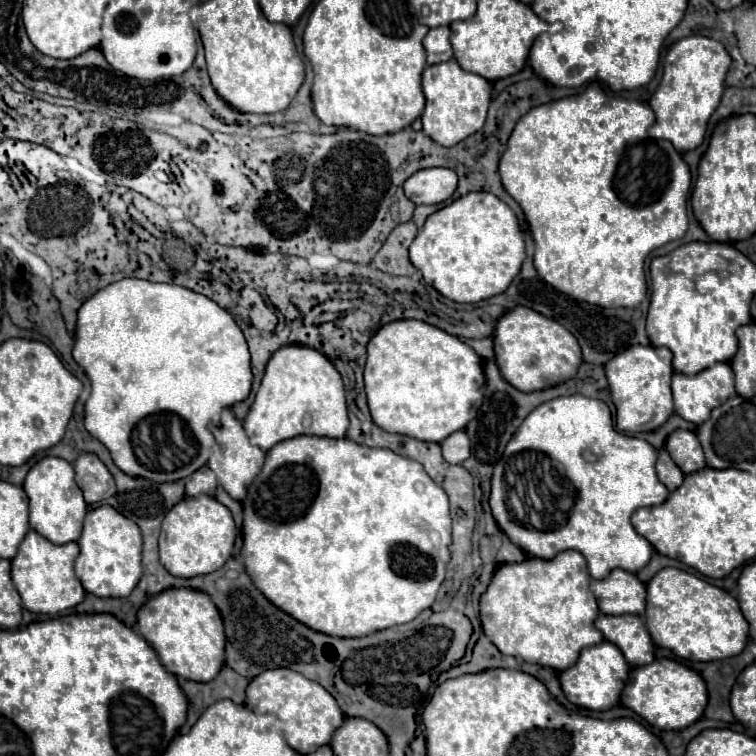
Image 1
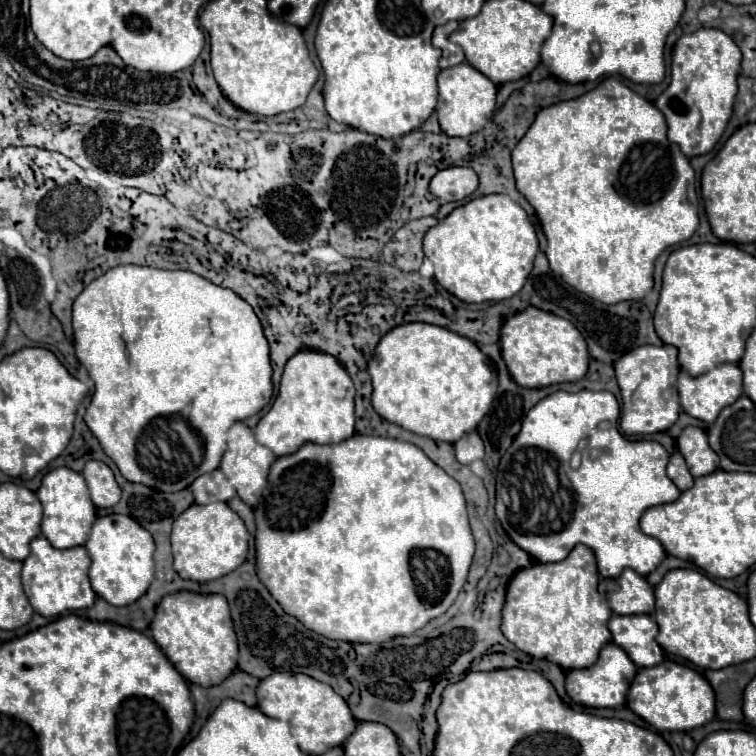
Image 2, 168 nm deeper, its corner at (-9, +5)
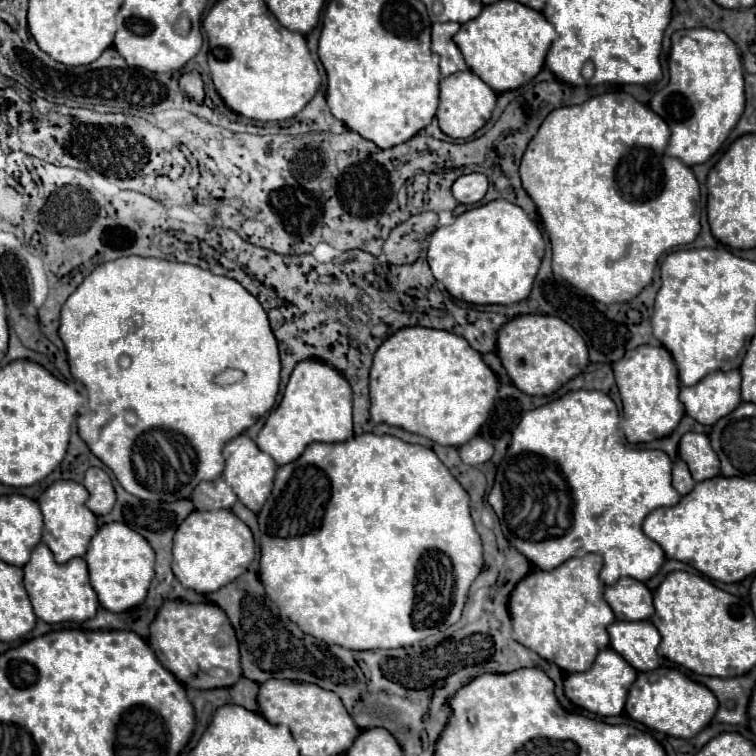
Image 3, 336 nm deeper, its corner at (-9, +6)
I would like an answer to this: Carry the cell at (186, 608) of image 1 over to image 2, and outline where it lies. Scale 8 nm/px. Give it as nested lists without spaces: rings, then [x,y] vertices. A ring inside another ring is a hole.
[[[182,590],[164,596],[156,606],[150,630],[152,638],[174,668],[194,684],[216,686],[236,670],[238,642],[232,628],[230,608],[222,594],[196,594]]]

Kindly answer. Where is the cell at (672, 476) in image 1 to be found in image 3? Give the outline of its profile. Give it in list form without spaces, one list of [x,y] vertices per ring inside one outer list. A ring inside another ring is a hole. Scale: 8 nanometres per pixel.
[[[676,461],[674,463],[674,471],[672,471],[672,485],[674,489],[680,493],[680,495],[686,495],[690,493],[690,489],[694,487],[694,479],[690,475],[690,471],[686,469],[686,463],[684,461]]]

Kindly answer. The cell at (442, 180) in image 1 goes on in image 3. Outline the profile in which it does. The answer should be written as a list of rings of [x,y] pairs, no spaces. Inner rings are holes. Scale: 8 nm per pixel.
[[[470,173],[470,175],[462,175],[454,185],[452,185],[452,193],[456,197],[458,203],[464,205],[472,205],[484,199],[488,191],[488,179],[482,173]]]

